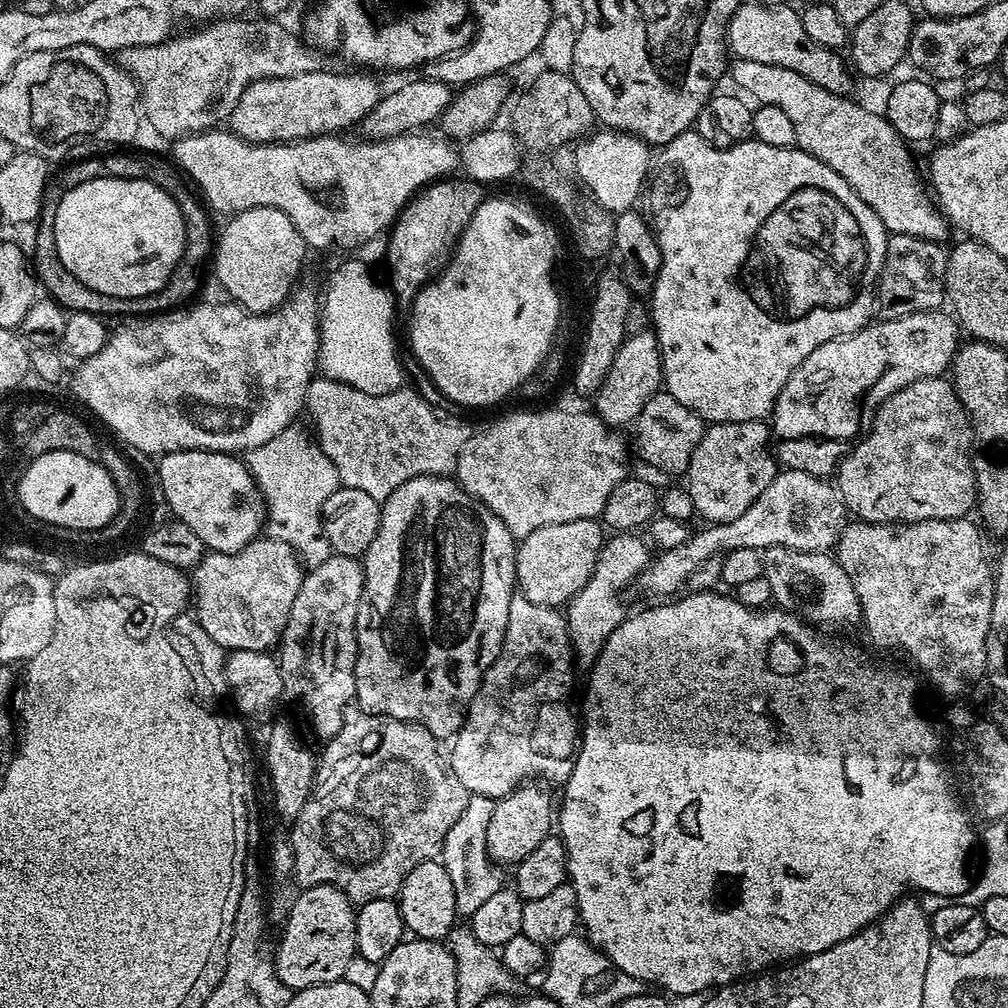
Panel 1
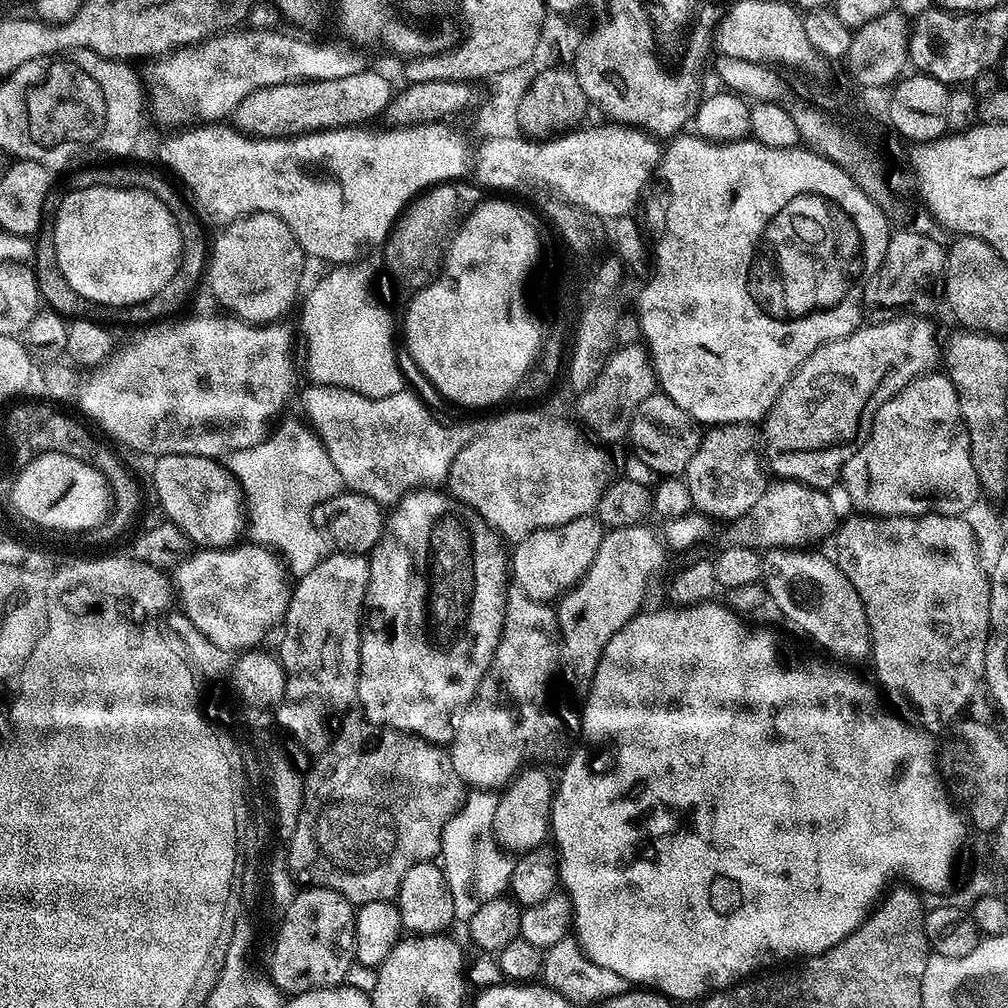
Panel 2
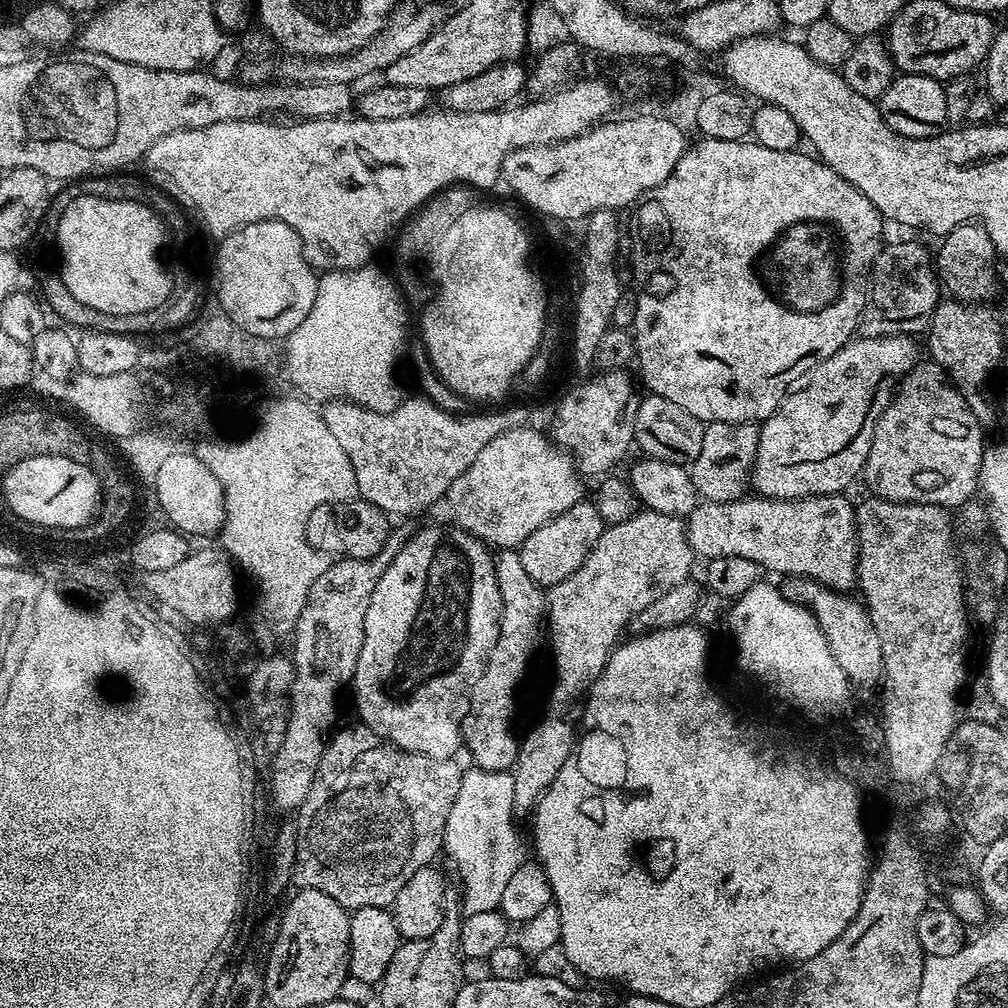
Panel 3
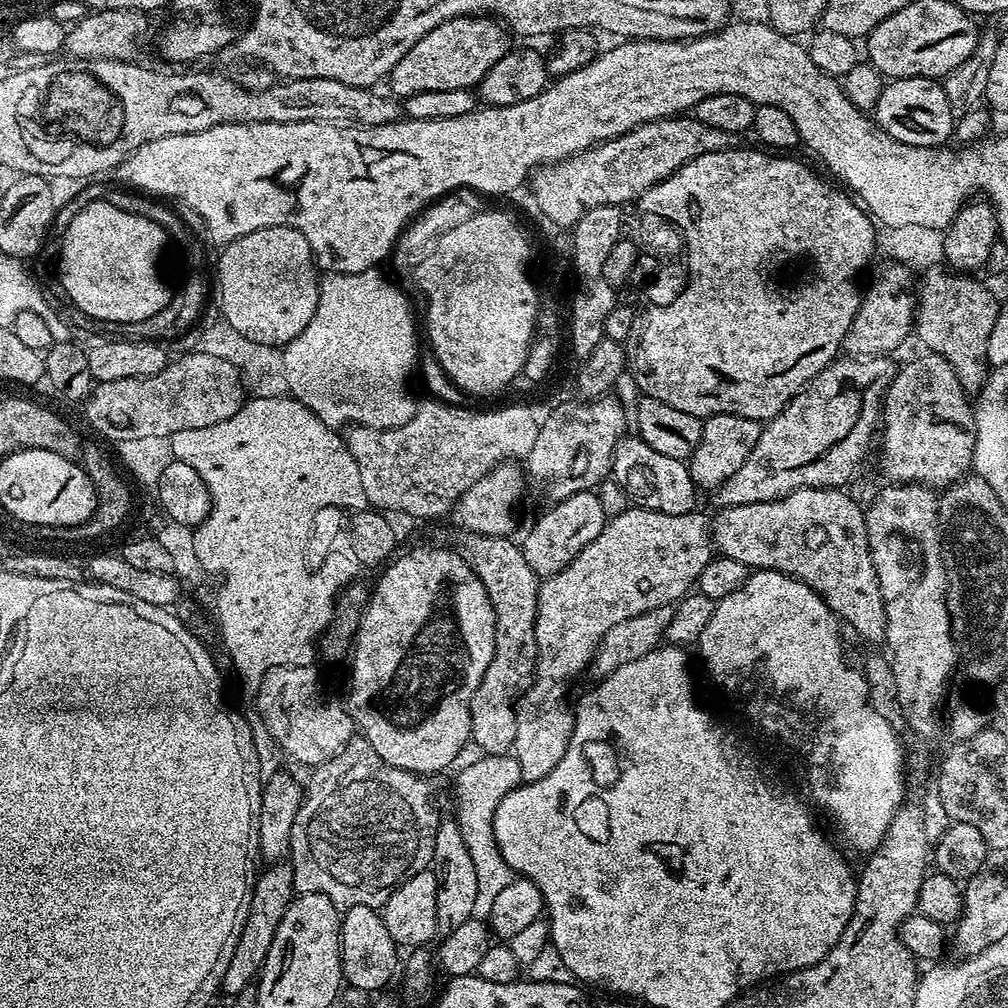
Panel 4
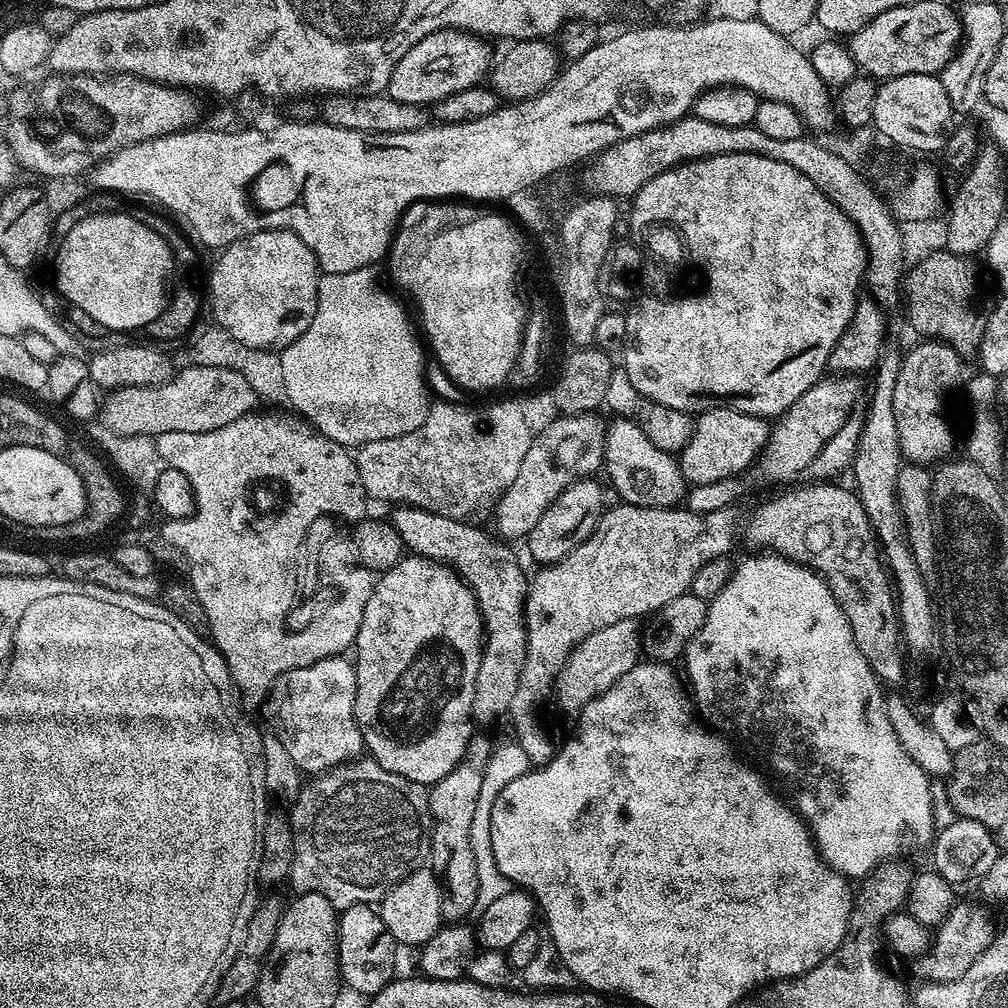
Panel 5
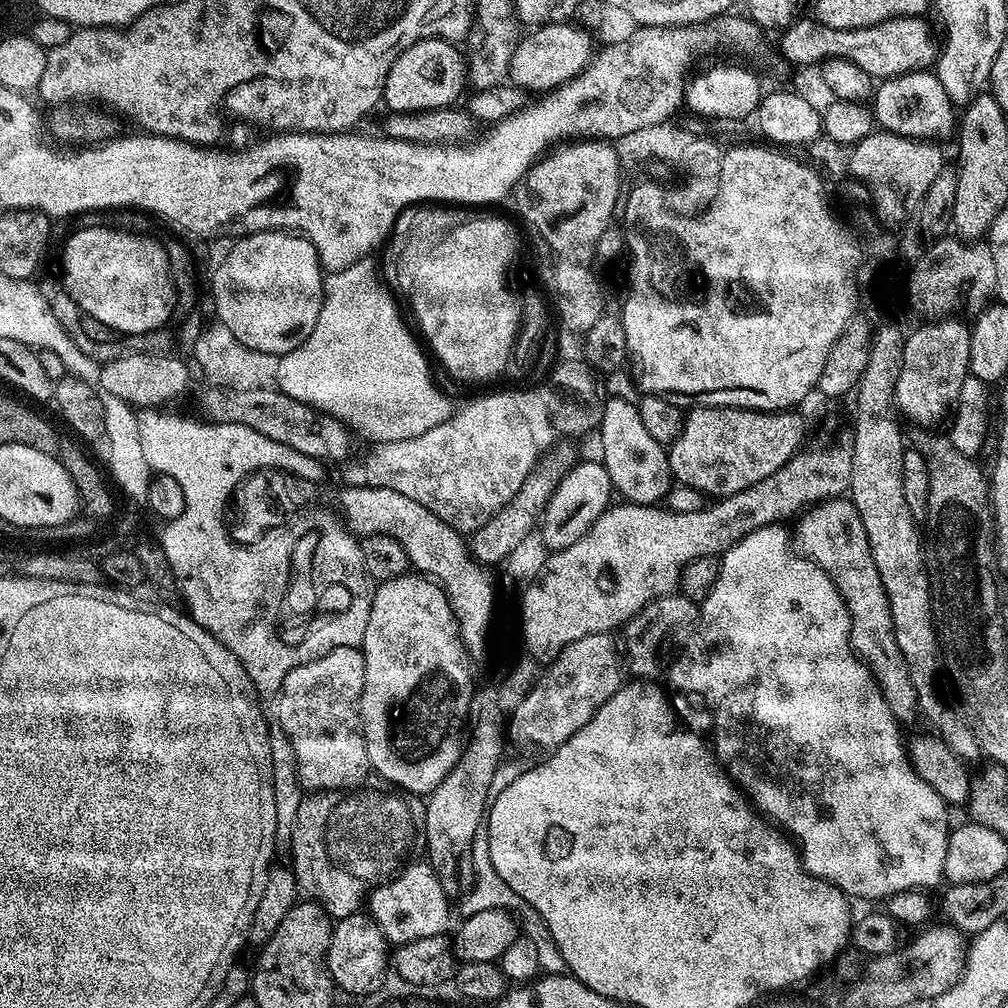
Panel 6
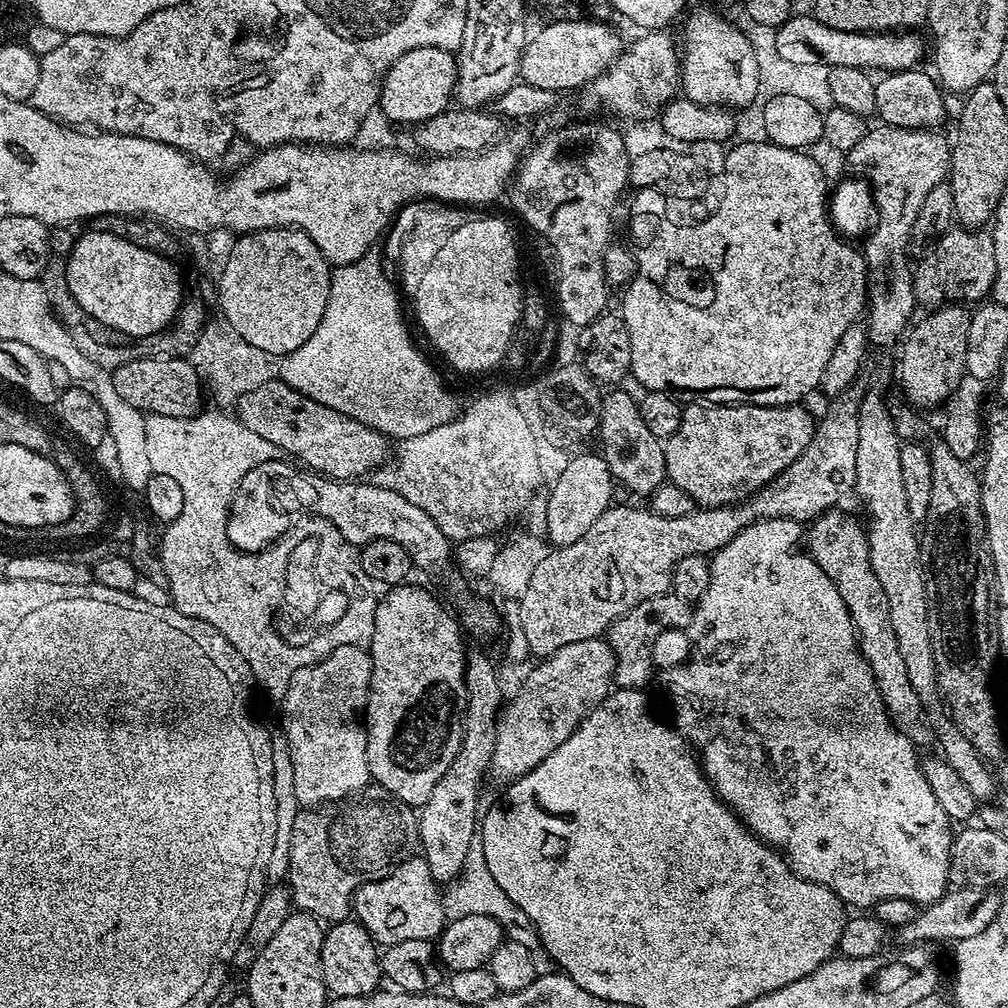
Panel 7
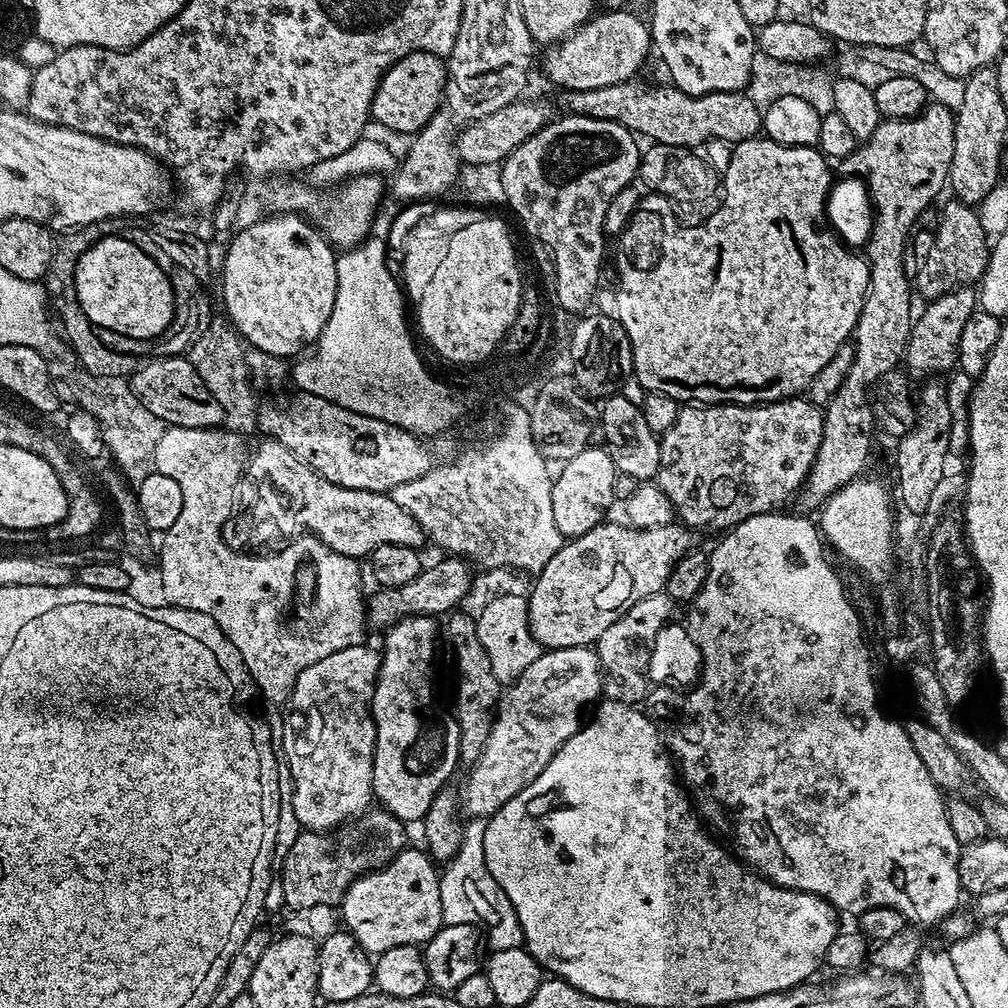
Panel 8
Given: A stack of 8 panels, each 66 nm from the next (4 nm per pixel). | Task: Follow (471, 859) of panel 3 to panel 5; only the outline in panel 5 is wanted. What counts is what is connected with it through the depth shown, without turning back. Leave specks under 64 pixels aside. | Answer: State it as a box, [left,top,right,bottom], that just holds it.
[470,742,530,909]

